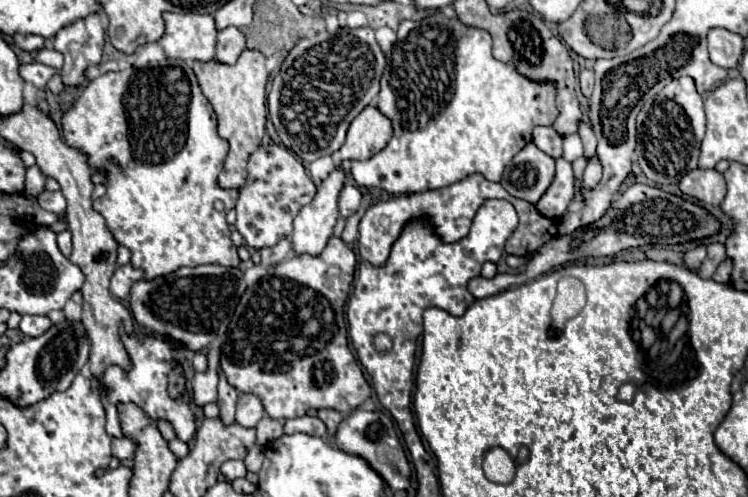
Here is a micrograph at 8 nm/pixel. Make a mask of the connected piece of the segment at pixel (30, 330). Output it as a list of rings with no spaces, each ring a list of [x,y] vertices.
[[[24,315],[22,321],[20,321],[20,331],[26,337],[38,337],[44,331],[48,331],[50,327],[52,327],[50,319],[48,317],[42,317],[42,315]]]

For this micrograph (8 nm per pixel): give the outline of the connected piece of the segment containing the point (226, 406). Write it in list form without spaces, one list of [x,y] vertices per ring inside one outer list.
[[[220,375],[220,383],[218,383],[218,407],[220,407],[220,421],[224,425],[232,425],[234,423],[236,401],[238,401],[238,391],[234,387],[228,387],[228,381],[224,379],[224,375]]]

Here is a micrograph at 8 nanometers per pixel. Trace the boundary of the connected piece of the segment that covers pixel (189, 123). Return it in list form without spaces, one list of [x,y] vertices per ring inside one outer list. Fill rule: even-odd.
[[[166,59],[162,65],[116,73],[104,73],[88,83],[74,105],[62,117],[66,143],[88,157],[88,165],[104,175],[104,197],[94,201],[94,211],[106,219],[106,227],[132,253],[132,267],[144,271],[144,279],[168,275],[184,265],[218,263],[238,267],[240,259],[230,239],[226,213],[234,209],[238,191],[218,187],[218,175],[228,155],[228,141],[216,135],[216,115],[202,95],[194,71],[182,59]]]

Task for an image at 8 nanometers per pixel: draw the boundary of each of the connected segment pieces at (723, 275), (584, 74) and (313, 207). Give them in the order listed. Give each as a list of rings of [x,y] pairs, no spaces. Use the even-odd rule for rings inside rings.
[[[726,257],[720,265],[718,265],[718,269],[716,269],[716,273],[714,273],[714,281],[718,281],[718,283],[728,283],[730,281],[730,271],[732,271],[732,261]]]
[[[584,69],[584,71],[580,71],[580,89],[582,89],[582,93],[586,95],[586,97],[590,97],[592,95],[592,87],[594,87],[594,71],[588,71],[588,69]]]
[[[332,171],[322,181],[316,197],[296,215],[290,239],[296,255],[320,255],[326,247],[338,219],[338,195],[344,181],[344,171]]]

